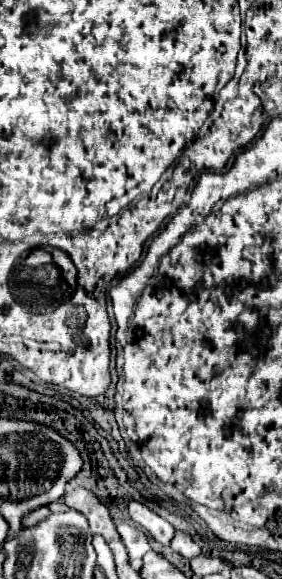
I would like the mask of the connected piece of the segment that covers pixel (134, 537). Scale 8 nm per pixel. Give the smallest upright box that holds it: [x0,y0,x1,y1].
[116,523,150,563]

